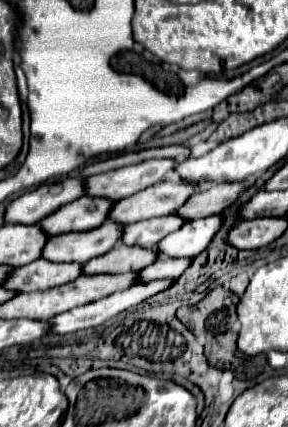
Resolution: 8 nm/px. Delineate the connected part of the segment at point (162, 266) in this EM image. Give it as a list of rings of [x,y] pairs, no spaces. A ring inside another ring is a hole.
[[[159,258],[157,262],[149,264],[137,274],[137,282],[145,284],[159,278],[179,278],[179,274],[183,274],[189,264],[191,264],[191,258],[175,258],[175,260]]]

